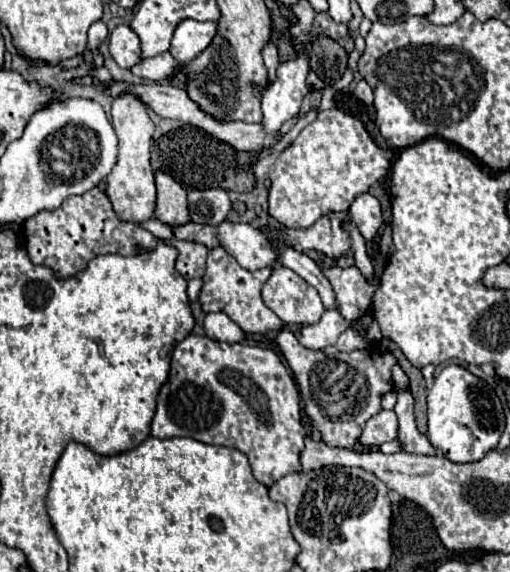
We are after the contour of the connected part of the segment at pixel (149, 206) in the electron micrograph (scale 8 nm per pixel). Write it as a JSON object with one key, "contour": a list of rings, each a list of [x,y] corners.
{"contour":[[[125,93],[113,101],[113,127],[119,135],[119,159],[105,181],[105,195],[109,197],[115,215],[121,221],[145,223],[153,219],[155,211],[155,179],[149,163],[149,149],[153,143],[155,125],[149,119],[149,109],[131,93]]]}

